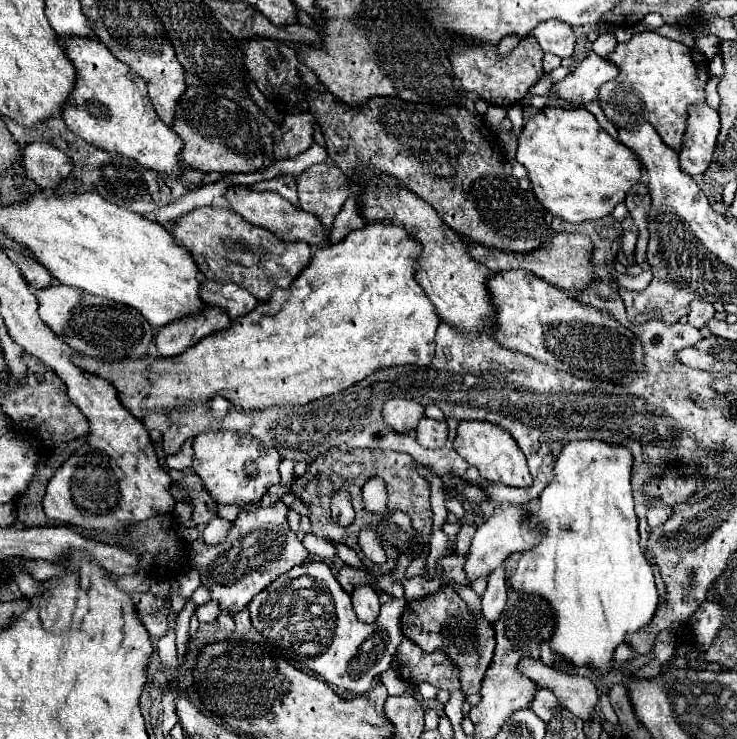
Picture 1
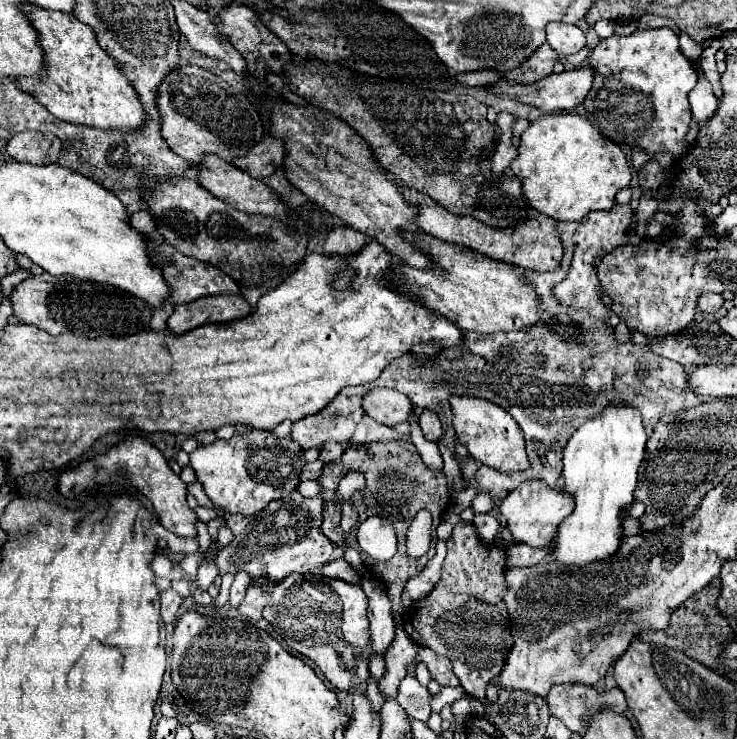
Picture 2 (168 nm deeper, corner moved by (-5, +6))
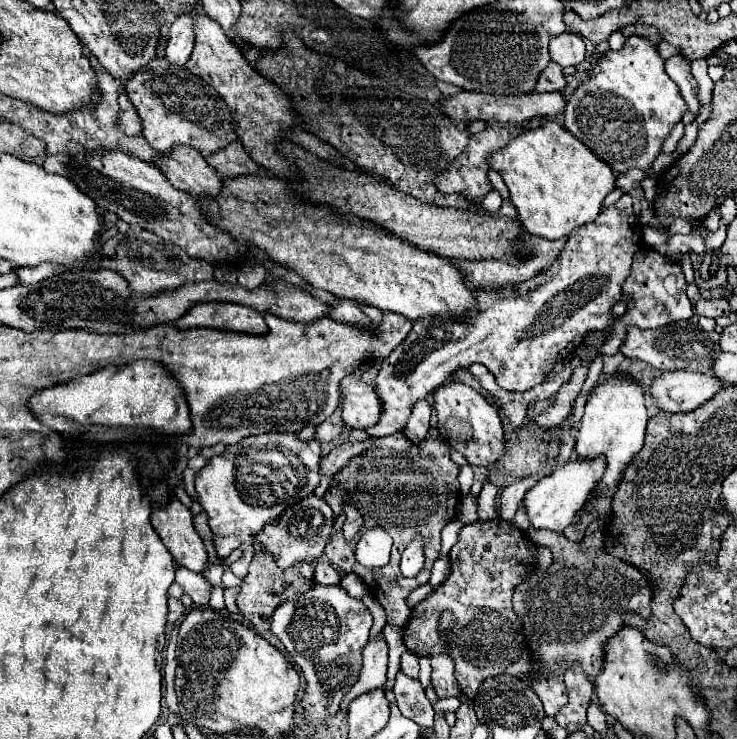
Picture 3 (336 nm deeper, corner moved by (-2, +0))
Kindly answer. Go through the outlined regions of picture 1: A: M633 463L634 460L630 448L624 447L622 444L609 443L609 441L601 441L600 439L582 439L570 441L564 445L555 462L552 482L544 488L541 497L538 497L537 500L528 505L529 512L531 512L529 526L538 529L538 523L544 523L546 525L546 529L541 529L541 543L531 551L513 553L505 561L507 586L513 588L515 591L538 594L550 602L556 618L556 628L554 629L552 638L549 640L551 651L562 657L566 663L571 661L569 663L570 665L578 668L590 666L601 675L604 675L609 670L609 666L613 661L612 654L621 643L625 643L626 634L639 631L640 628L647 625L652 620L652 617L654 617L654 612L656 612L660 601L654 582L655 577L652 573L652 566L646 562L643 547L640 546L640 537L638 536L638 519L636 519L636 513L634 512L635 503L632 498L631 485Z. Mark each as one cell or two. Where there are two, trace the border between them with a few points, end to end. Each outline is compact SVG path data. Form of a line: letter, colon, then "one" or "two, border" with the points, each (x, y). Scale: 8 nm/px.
A: one

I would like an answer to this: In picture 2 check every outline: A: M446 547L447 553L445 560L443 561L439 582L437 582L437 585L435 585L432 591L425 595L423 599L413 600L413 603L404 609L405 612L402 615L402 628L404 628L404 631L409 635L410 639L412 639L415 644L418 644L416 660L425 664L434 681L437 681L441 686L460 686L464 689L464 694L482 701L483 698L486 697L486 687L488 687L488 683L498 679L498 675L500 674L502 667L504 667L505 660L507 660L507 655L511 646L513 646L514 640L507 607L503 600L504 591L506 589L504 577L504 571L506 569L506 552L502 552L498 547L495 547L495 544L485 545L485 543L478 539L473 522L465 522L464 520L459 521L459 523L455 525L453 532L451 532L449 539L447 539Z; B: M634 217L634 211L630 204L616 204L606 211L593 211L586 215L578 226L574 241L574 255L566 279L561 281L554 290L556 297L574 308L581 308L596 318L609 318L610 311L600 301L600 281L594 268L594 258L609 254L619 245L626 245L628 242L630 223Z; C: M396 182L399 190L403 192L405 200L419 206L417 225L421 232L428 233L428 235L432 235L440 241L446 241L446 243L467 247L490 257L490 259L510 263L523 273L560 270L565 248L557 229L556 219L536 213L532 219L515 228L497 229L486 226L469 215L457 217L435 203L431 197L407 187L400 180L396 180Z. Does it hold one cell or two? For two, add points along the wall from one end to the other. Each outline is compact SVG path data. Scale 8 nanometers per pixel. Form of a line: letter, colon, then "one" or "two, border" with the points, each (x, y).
A: two, border (418, 645), (427, 646), (437, 654), (446, 656), (460, 685)
B: one
C: one

